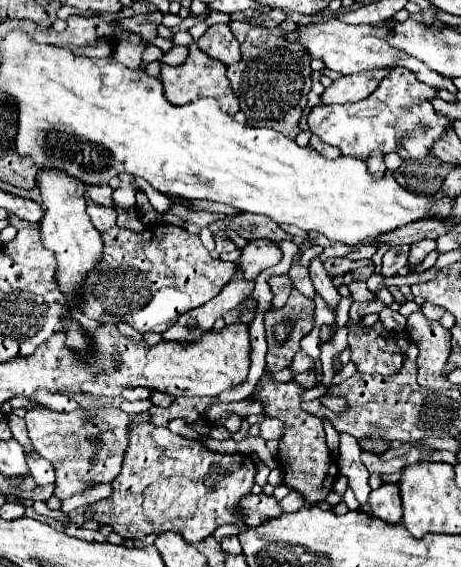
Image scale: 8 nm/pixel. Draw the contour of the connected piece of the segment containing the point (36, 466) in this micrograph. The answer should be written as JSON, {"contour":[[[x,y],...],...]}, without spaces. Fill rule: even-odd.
{"contour":[[[27,459],[27,463],[31,469],[31,477],[35,479],[37,485],[51,485],[55,481],[55,471],[51,469],[47,459],[39,459],[39,461]]]}

